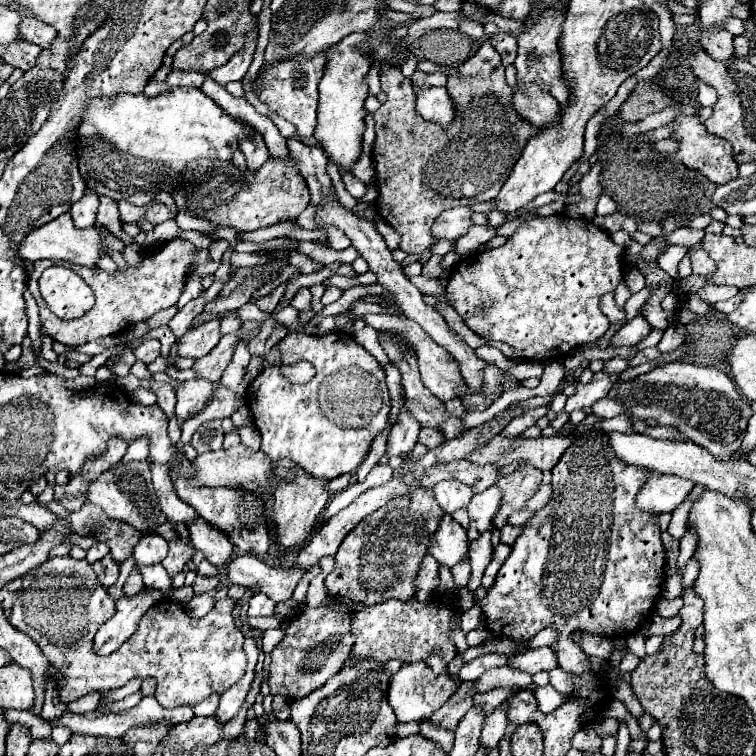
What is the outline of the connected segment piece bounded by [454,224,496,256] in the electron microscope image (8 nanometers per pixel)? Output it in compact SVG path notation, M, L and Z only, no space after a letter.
M486 224L486 226L472 226L468 230L468 234L460 236L460 240L456 240L454 250L462 256L468 256L472 252L478 252L488 240L492 240L496 236L496 228Z

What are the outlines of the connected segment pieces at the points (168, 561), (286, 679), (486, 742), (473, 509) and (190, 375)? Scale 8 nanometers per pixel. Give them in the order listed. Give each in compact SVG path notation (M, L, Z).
M178 536L174 540L168 540L168 556L162 560L162 566L170 576L174 576L186 566L192 554L194 554L194 548L184 538Z
M334 606L306 608L290 618L282 642L276 644L270 654L270 694L284 694L288 698L308 696L328 678L338 674L352 652L354 634L350 632L350 624L352 612L336 610Z
M508 696L492 714L486 717L480 737L481 746L493 748L498 745L508 725L506 709L510 700L512 700L512 696Z
M496 486L484 490L482 494L472 496L468 504L468 516L470 516L470 526L468 526L468 540L474 540L480 532L492 528L492 520L500 508L500 490Z
M170 368L166 371L166 374L171 378L177 379L181 382L199 378L198 373L193 369L177 370L175 368Z

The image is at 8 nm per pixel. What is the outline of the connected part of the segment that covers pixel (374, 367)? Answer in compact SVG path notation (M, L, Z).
M342 330L326 336L292 332L284 340L280 340L280 352L282 364L292 366L300 360L306 360L314 366L316 374L306 384L292 384L286 376L282 376L280 366L270 366L262 370L260 376L256 376L254 382L248 386L246 402L262 436L262 452L274 462L288 458L306 472L328 480L340 474L354 472L370 454L372 442L386 430L390 422L390 392L386 386L384 368L352 338L352 334Z

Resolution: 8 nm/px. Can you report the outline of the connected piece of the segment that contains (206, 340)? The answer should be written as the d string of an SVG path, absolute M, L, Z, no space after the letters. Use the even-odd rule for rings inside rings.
M208 320L206 324L194 328L194 330L188 330L184 334L184 338L178 340L178 354L184 356L184 358L202 358L206 356L220 340L222 332L220 332L220 324L218 320Z

